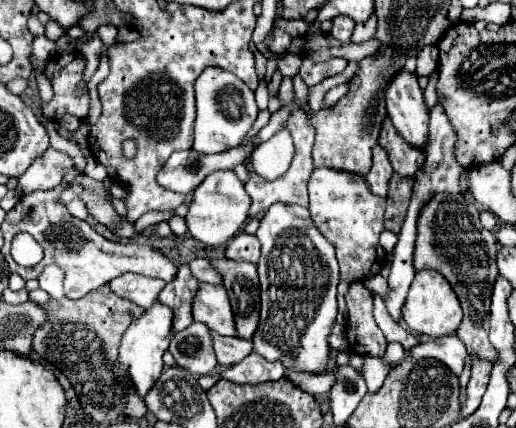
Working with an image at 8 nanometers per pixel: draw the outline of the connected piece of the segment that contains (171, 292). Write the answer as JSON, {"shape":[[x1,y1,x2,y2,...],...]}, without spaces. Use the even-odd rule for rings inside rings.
{"shape":[[182,263,178,269,178,275,174,281,170,281,162,293,160,293,160,301,168,307,174,309,174,333,190,327,190,323,194,323,192,315,190,315,190,307,194,303,194,291,198,291,198,279,194,279,194,275,190,273,188,263]]}

